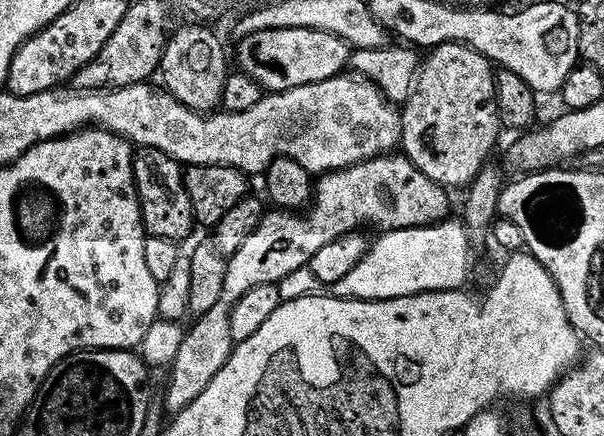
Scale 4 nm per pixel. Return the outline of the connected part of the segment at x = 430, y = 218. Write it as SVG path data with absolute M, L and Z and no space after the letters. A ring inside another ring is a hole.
M383 154L346 168L321 173L313 185L310 202L304 212L306 217L302 217L303 213L298 210L267 211L256 230L244 238L240 250L227 259L220 302L197 317L191 328L185 329L180 348L168 365L170 381L166 384L165 411L173 414L187 408L226 365L232 351L230 310L248 290L265 284L278 284L286 275L301 273L320 246L347 236L349 232L366 230L369 224L378 228L374 230L437 224L451 215L449 195L451 193L443 185L434 184L432 178L424 175L405 155Z

